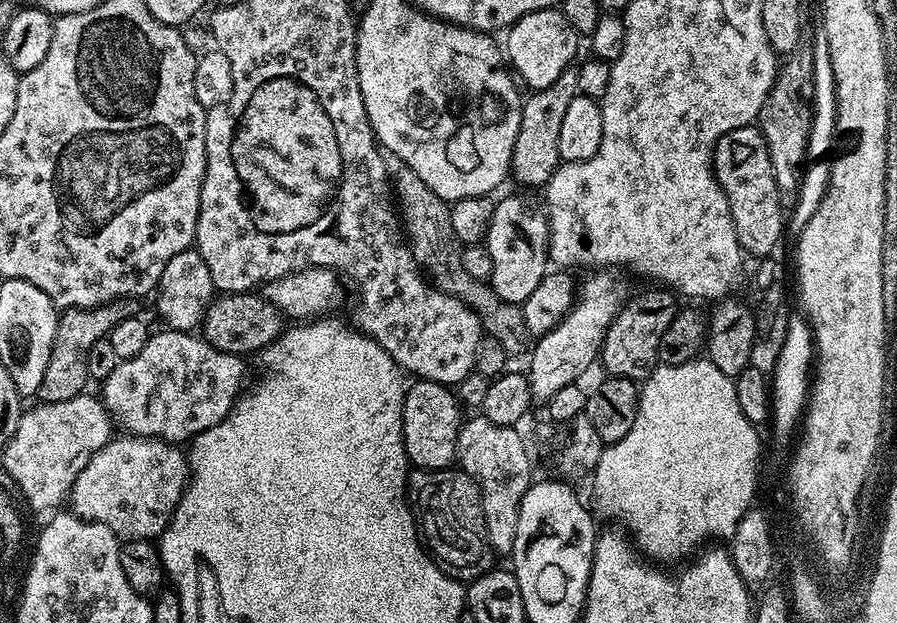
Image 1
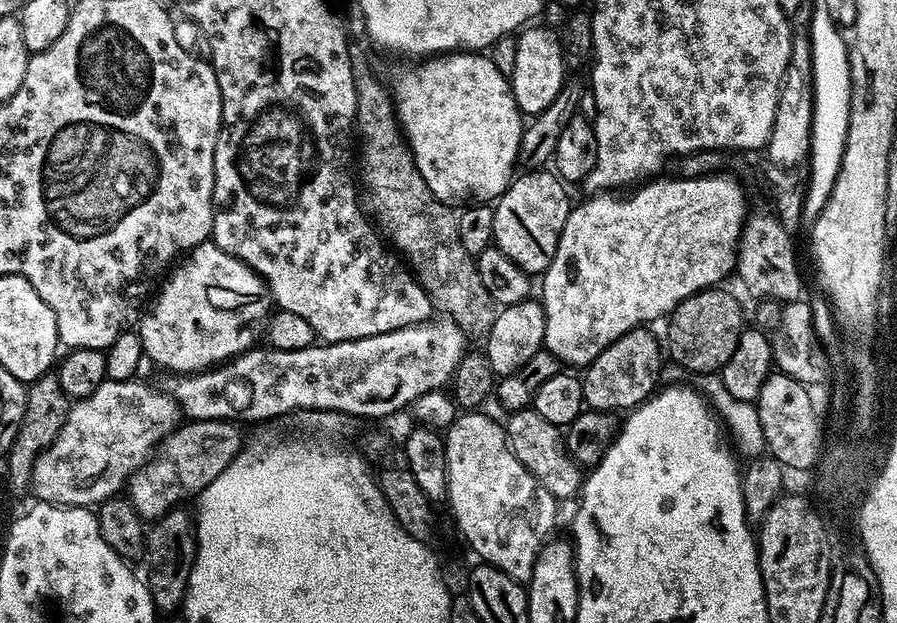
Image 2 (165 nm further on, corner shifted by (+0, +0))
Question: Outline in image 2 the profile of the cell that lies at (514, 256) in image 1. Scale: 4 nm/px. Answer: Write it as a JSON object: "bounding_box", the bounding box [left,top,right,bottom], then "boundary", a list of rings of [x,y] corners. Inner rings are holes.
{"bounding_box":[494,170,570,274],"boundary":[[[528,170],[517,175],[505,190],[504,195],[495,201],[494,234],[495,247],[510,258],[522,271],[529,274],[542,274],[550,266],[558,250],[558,238],[570,211],[565,181],[552,170]]]}

